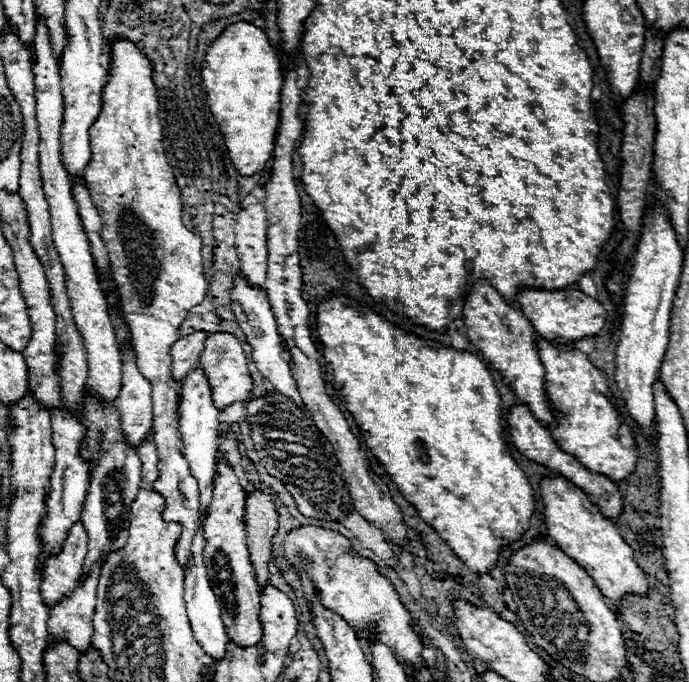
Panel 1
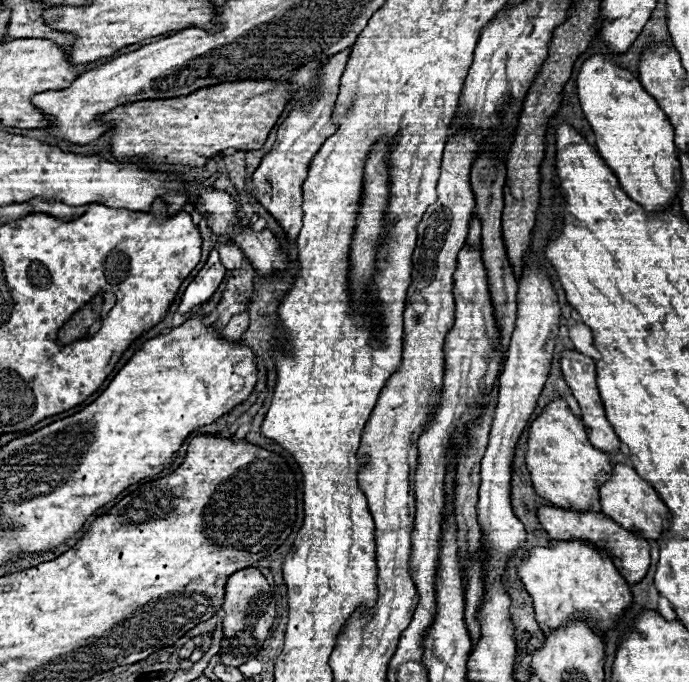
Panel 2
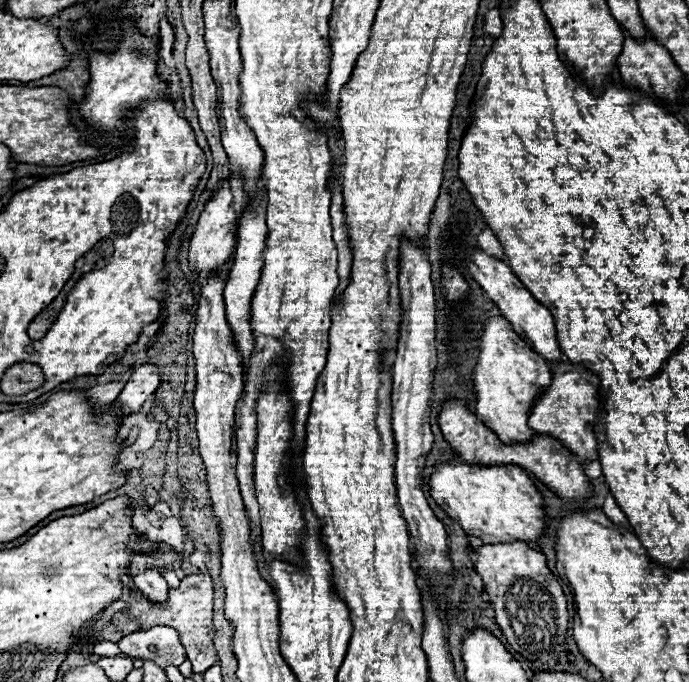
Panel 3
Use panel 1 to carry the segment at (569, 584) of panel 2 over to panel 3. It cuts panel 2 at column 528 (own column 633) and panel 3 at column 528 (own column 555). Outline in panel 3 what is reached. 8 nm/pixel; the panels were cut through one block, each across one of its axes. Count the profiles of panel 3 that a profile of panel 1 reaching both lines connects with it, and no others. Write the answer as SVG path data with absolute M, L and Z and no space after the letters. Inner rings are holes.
M454 458L450 462L436 462L434 470L430 474L430 496L438 502L438 506L454 520L458 522L468 536L480 538L484 544L492 542L498 544L500 540L524 540L530 542L532 548L538 548L538 538L542 536L546 522L544 522L544 510L542 510L542 496L536 490L534 482L528 478L526 470L514 464L498 464L498 466L480 466L462 462L460 458Z

